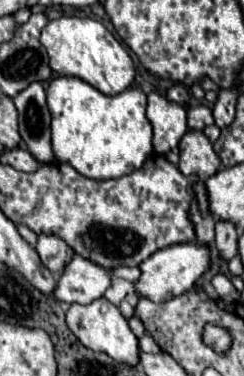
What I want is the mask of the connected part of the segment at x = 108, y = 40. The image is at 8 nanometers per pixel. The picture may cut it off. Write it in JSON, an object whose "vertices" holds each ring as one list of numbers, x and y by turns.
{"vertices":[[77,16,51,20,41,32,41,44,49,54,49,66,53,72,83,78,87,84,95,86,103,94,119,94,127,90,135,80,135,66,131,56,117,42,117,38,97,20]]}

